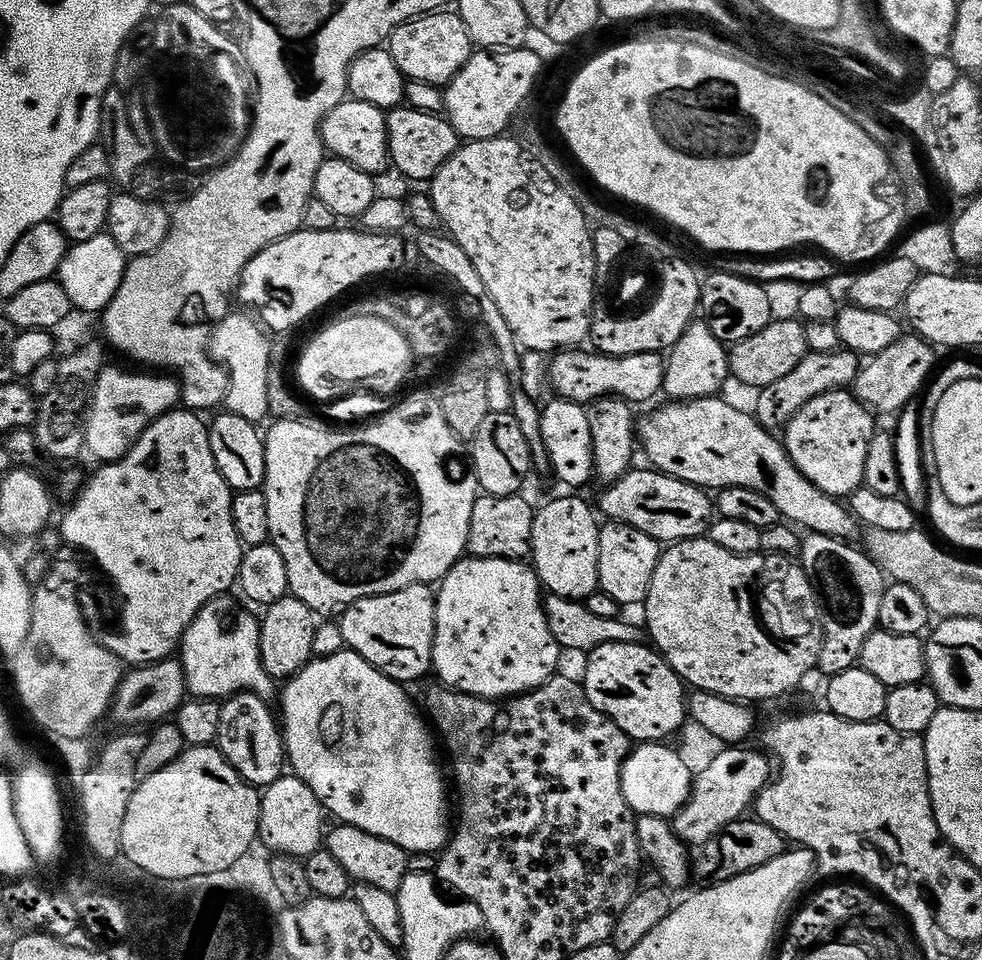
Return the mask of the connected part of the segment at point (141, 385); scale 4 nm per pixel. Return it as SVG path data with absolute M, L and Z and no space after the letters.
M112 362L105 363L100 369L98 378L92 387L92 394L86 409L84 421L84 448L92 456L97 456L97 461L107 462L122 458L134 446L134 442L146 430L151 420L157 420L164 412L171 412L177 407L180 398L180 381L175 375L165 374L160 370L136 370L131 372L128 368L119 368Z

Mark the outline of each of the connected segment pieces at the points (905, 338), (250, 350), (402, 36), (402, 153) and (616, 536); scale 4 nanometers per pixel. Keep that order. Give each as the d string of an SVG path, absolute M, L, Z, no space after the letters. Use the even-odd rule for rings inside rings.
M903 333L886 346L885 350L873 353L861 367L852 383L852 393L862 404L884 414L892 414L904 407L906 402L919 393L931 373L934 348L916 333Z
M231 311L213 325L206 348L212 359L228 372L229 387L223 403L225 409L256 424L260 419L265 419L268 413L266 370L269 369L272 345L259 323L251 315L240 312Z
M452 10L428 12L402 22L388 36L386 47L405 78L430 82L437 86L443 86L452 80L474 51L462 18Z
M407 106L387 109L384 133L391 167L396 167L408 180L431 181L434 173L456 153L462 143L462 138L456 133L454 126L443 115Z
M615 522L601 523L598 534L599 591L610 594L617 606L643 605L646 590L650 590L650 574L654 574L654 566L661 551L661 545L654 537L644 534L634 526Z

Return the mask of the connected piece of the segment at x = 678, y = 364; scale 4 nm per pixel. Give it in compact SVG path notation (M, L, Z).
M694 318L686 326L686 330L682 330L678 342L667 349L664 356L662 392L672 402L714 396L721 391L724 379L727 381L729 376L728 348L725 341L719 340L702 318Z

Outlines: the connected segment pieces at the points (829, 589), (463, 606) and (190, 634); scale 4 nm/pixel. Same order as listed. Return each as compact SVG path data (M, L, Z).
M808 532L800 541L798 563L803 568L822 601L822 619L824 622L824 641L820 656L816 660L816 668L824 671L825 677L838 674L842 670L853 667L859 661L862 642L866 642L869 634L877 631L878 602L882 602L886 577L880 568L868 557L867 552L859 547L851 548L847 539L838 536L827 536L817 532Z
M467 554L450 566L446 575L438 581L436 594L436 629L432 643L431 671L445 688L481 696L487 700L500 700L519 696L545 684L557 671L562 649L554 642L550 626L546 626L546 614L542 599L542 585L535 568L524 560L506 558L478 558Z
M221 594L198 610L198 614L186 626L178 645L178 659L184 671L184 687L193 696L210 696L213 698L227 698L235 692L253 692L260 696L264 688L269 688L274 683L272 677L266 674L266 670L260 661L260 621L248 612L240 612L233 618L232 624L224 624L220 616L228 616L232 612L231 595Z

